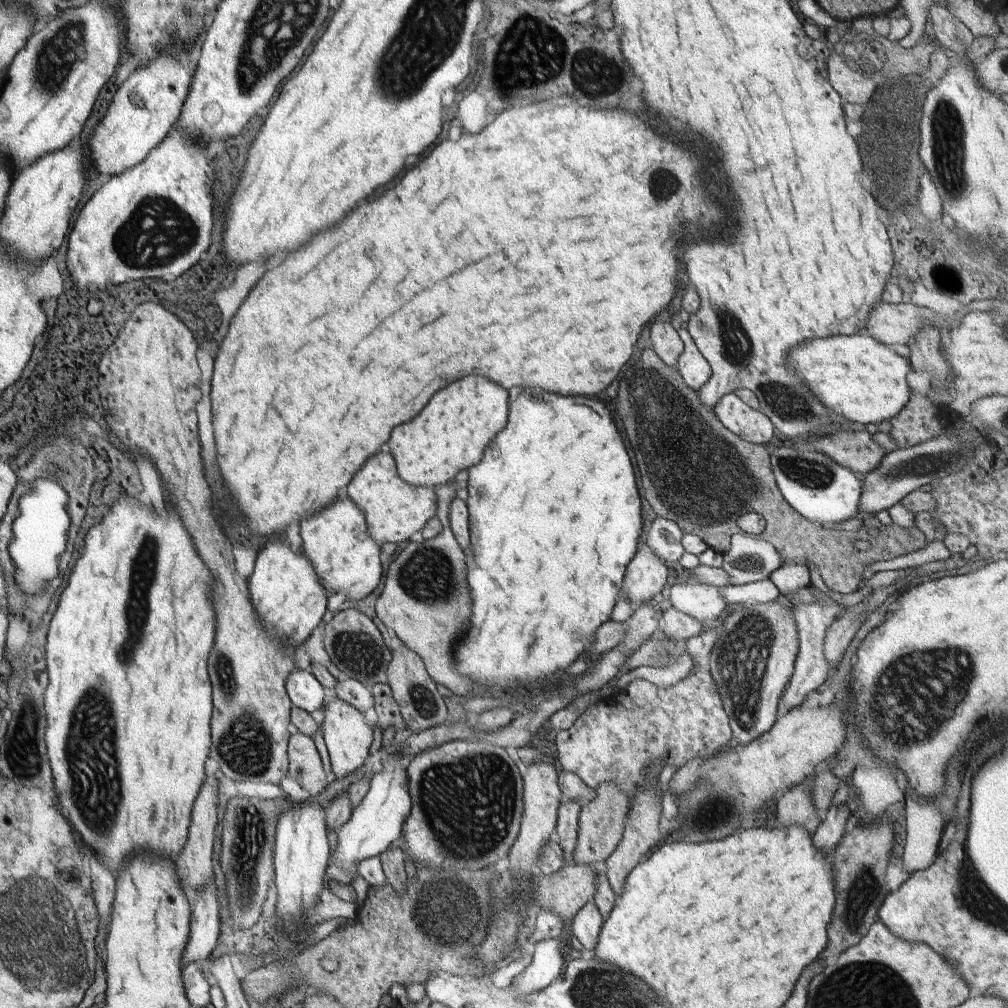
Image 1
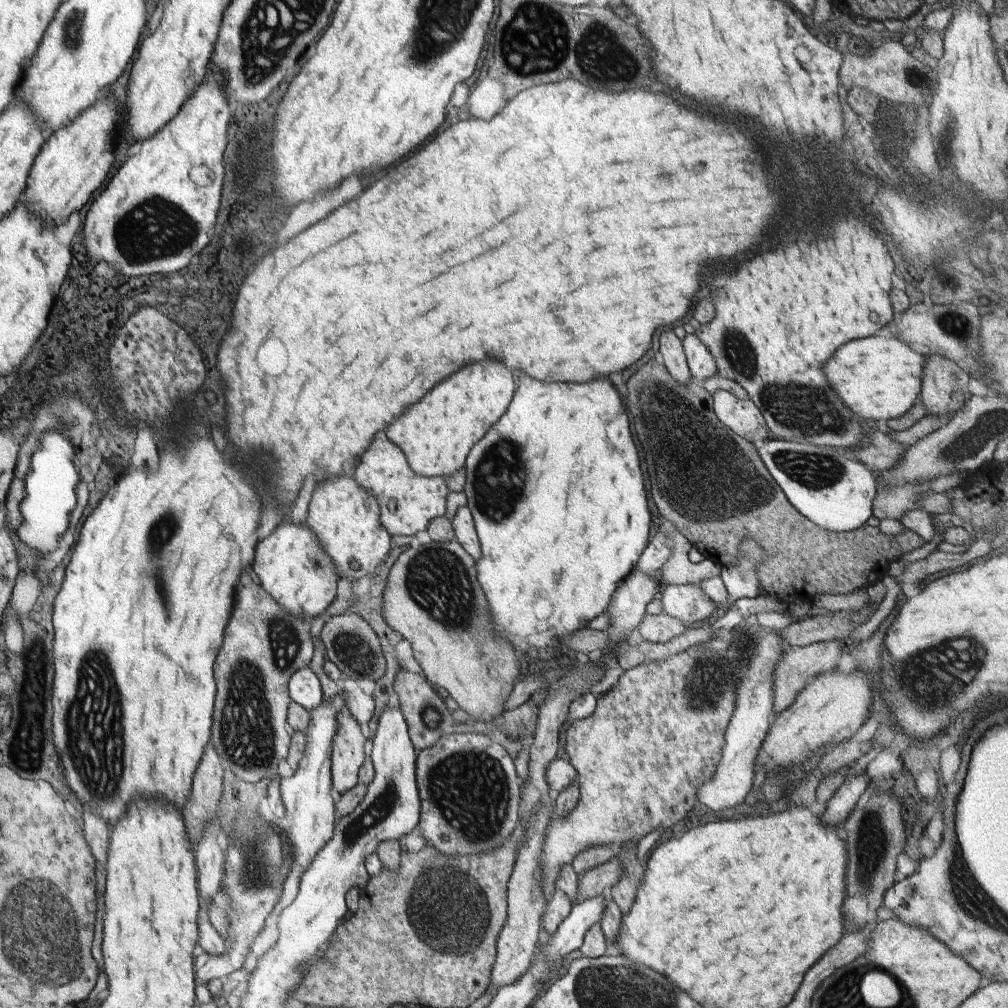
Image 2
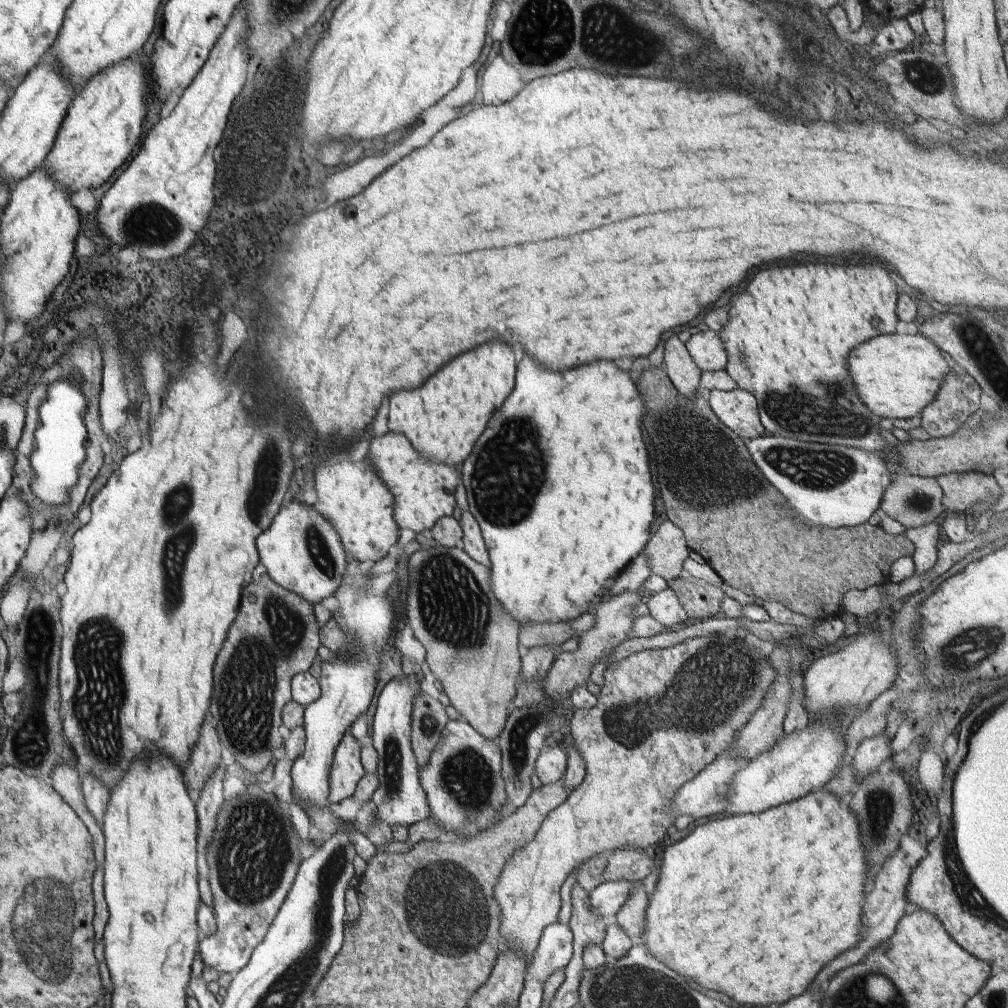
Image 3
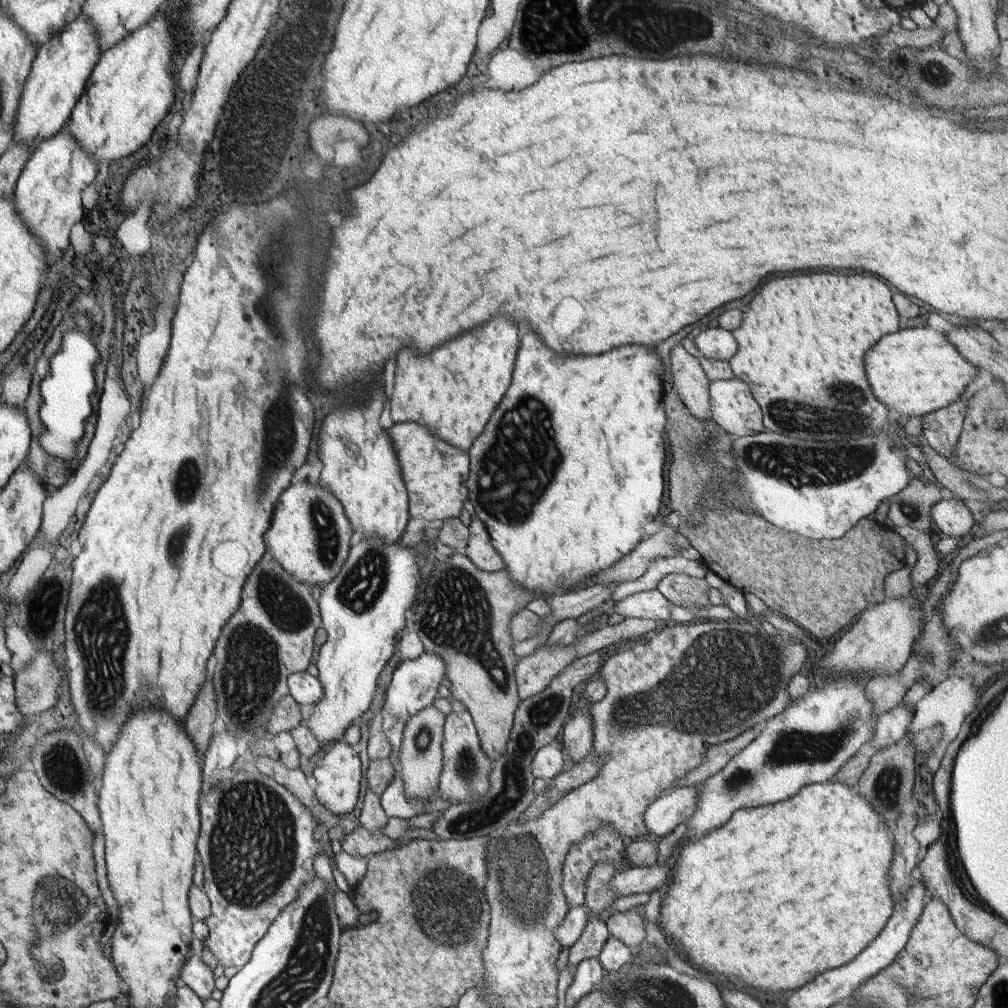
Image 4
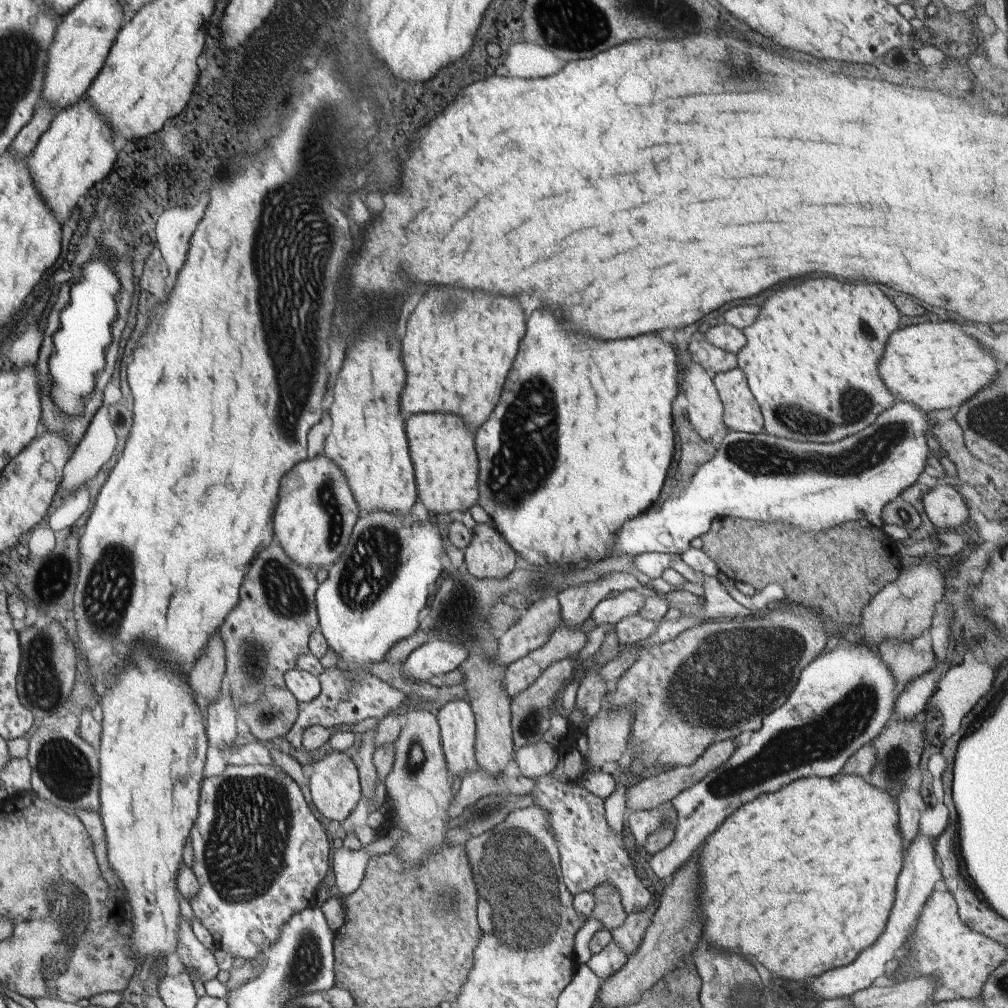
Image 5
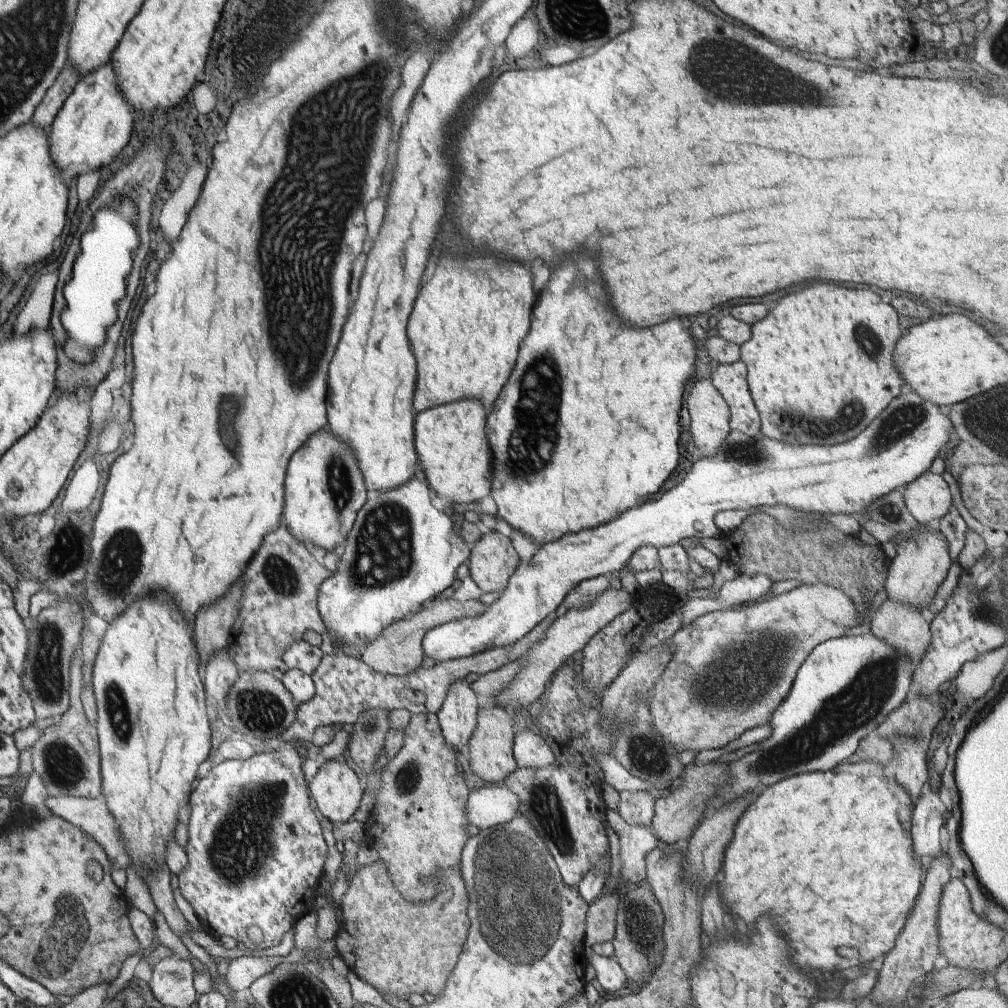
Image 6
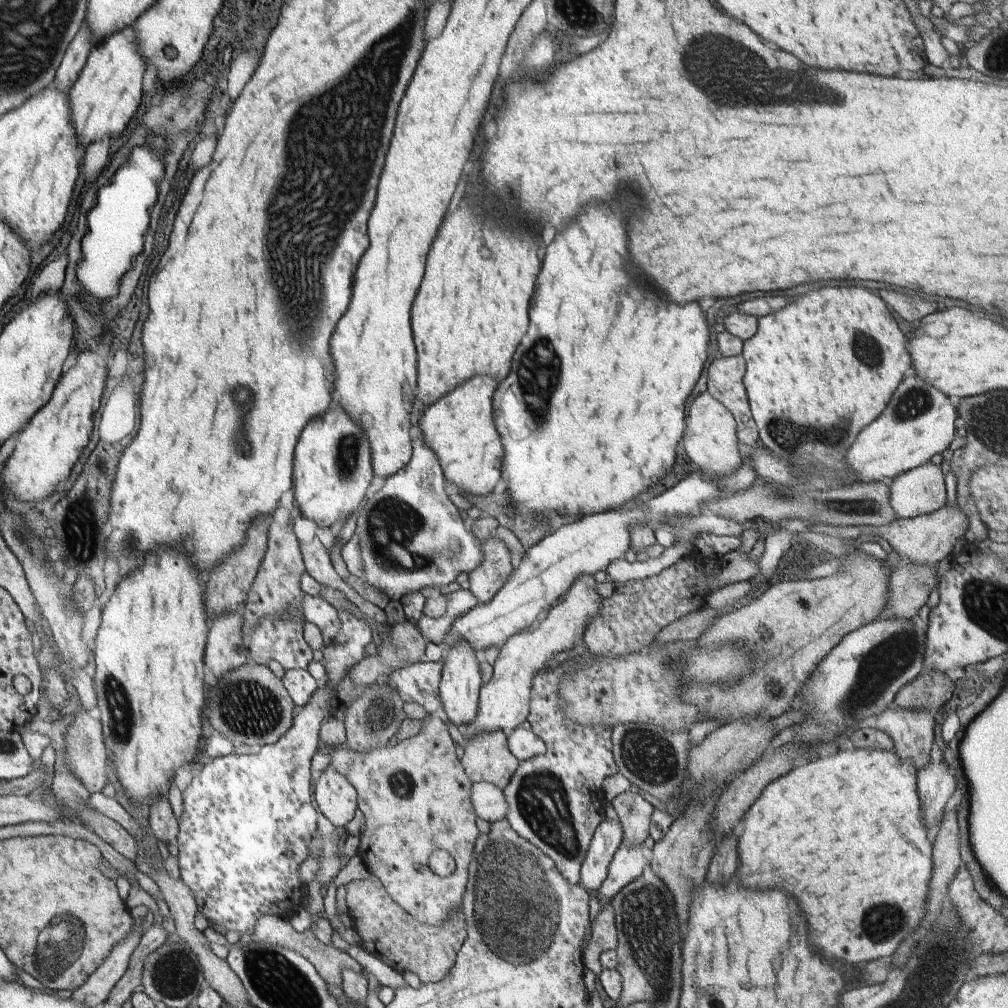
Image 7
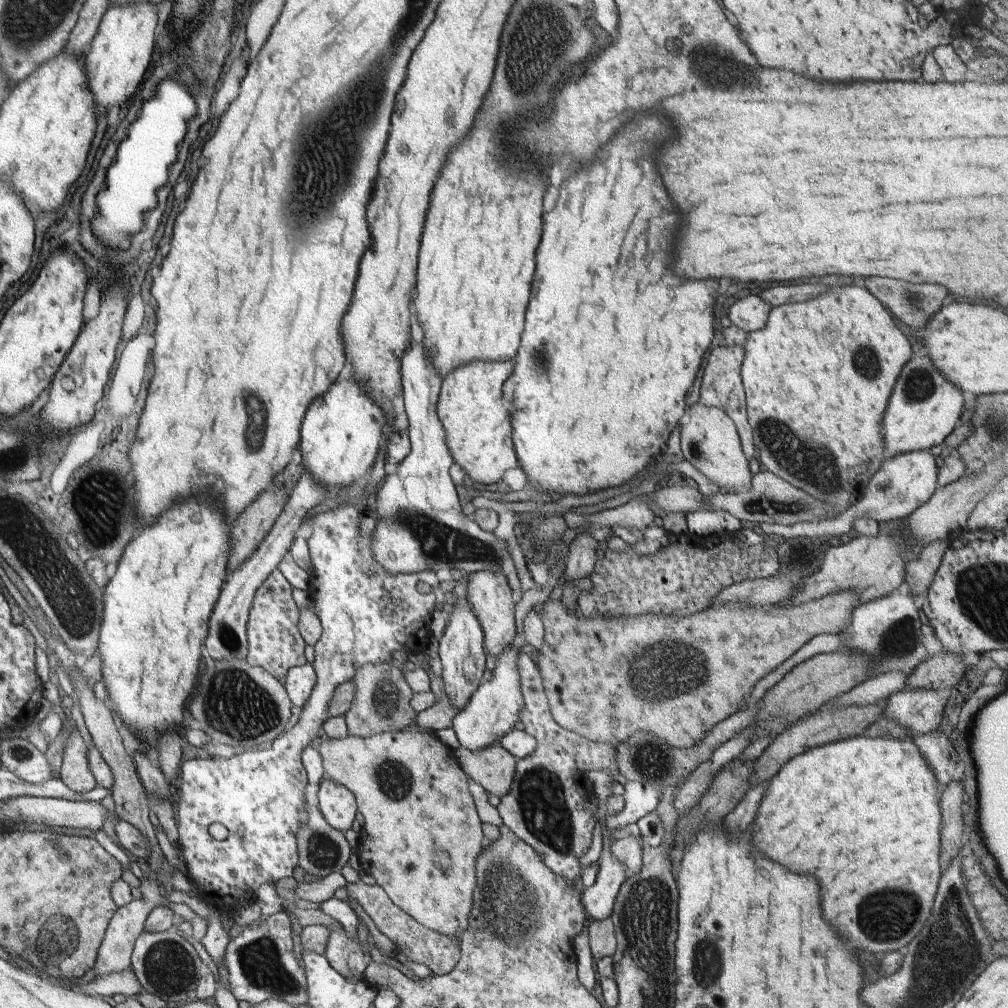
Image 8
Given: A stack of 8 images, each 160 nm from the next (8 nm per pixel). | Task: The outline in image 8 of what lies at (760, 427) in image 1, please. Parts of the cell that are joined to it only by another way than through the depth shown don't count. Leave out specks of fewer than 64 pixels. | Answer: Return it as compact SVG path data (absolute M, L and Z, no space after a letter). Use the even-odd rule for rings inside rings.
M718 346L712 350L708 358L708 366L704 368L704 376L702 376L702 386L700 387L700 406L715 407L732 422L737 428L737 432L741 441L741 446L748 461L758 459L756 444L754 444L754 436L752 428L747 418L747 406L745 402L745 392L741 382L740 368L745 356L745 350L740 346Z

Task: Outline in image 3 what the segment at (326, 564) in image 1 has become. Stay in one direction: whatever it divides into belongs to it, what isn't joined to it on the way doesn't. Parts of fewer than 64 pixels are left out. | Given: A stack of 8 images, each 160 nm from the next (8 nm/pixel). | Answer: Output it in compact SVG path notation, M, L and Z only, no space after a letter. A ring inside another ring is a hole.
M344 454L339 460L330 466L324 462L316 468L317 499L313 507L336 529L350 561L378 562L399 537L400 528L393 517L394 497L373 469L368 456L354 463L350 454Z

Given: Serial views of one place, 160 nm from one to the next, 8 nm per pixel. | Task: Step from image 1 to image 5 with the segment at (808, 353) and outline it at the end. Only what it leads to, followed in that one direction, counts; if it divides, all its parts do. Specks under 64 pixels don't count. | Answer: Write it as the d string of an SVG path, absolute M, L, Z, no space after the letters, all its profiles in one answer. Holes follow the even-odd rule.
M950 320L948 322L924 322L894 332L878 364L878 376L892 395L899 401L914 404L927 414L934 410L951 409L962 405L1002 375L1003 367L994 362L994 358L990 356L990 350L978 342L978 339L965 333L960 324Z

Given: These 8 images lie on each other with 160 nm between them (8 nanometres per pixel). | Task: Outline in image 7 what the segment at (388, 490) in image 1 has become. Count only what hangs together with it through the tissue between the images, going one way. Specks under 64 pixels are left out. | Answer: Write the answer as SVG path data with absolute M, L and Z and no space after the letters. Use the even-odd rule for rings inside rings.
M472 376L428 406L419 421L424 442L436 452L444 477L464 493L484 496L493 492L502 478L504 446L494 424L493 395L498 385L499 381L492 376Z

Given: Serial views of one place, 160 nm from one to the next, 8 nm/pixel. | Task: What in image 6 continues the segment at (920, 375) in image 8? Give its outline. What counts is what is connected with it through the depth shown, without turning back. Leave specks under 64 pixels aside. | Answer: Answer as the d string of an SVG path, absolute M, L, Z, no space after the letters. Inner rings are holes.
M904 386L904 390L896 397L872 422L860 432L856 438L836 446L804 446L804 444L784 444L778 440L770 440L759 433L748 436L740 431L730 431L726 440L720 445L714 456L697 459L692 470L675 488L666 491L660 498L649 498L644 504L623 512L612 522L598 525L577 533L568 533L560 540L542 545L530 561L520 561L514 574L509 578L502 596L488 605L482 616L460 618L430 629L422 639L422 648L428 658L436 663L471 657L475 654L506 645L513 645L525 634L528 634L550 612L554 612L563 602L565 594L579 582L600 575L622 572L630 557L640 547L652 545L661 549L678 545L684 538L712 538L721 540L726 536L715 525L718 511L744 509L755 511L758 507L788 507L789 509L810 515L868 513L871 504L899 488L914 482L919 476L928 472L944 446L948 442L948 433L953 426L951 420L940 412L940 407L923 399L917 392Z

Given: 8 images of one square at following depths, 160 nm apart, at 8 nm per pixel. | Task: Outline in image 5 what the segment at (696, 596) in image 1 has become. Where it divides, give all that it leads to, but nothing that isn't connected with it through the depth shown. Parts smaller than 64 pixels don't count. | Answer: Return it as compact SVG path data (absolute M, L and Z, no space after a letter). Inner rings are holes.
M626 590L614 596L614 598L602 600L594 608L590 618L592 618L596 626L605 624L616 626L626 616L639 614L642 611L644 602L646 602L645 596L638 594L634 590Z

